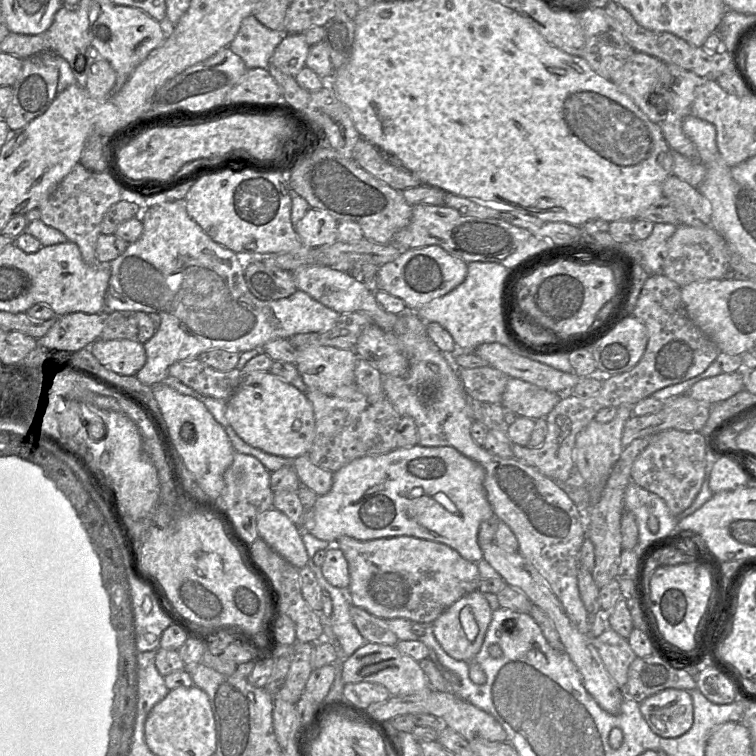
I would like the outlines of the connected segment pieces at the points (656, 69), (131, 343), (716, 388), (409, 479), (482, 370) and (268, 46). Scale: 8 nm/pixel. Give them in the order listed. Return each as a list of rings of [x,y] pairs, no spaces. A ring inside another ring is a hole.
[[[634,51],[610,79],[650,121],[656,124],[666,118],[666,113],[658,111],[650,103],[649,97],[654,93],[660,75],[663,74],[666,66],[666,63],[656,57]]]
[[[135,338],[98,339],[90,351],[104,367],[126,376],[136,375],[147,360],[144,344]]]
[[[743,363],[732,373],[721,373],[696,382],[688,391],[689,397],[714,404],[728,399],[746,387],[746,376],[754,369]]]
[[[412,447],[396,448],[386,454],[358,458],[333,474],[331,490],[318,496],[315,505],[303,514],[301,529],[314,537],[335,542],[342,536],[360,541],[412,536],[443,543],[456,550],[464,559],[478,563],[483,552],[478,543],[481,523],[494,512],[484,488],[485,470],[474,460],[461,454],[454,447]],[[444,493],[457,507],[457,513],[447,511],[436,501],[436,495]]]
[[[491,366],[457,368],[466,393],[482,403],[501,404],[508,380],[505,373]]]
[[[254,15],[245,17],[229,49],[244,61],[247,69],[267,69],[285,32],[261,24]]]

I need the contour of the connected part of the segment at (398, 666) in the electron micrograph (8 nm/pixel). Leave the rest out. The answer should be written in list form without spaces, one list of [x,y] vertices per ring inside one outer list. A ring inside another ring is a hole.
[[[367,643],[340,663],[341,678],[345,684],[371,682],[383,685],[392,696],[415,694],[430,688],[429,680],[419,662],[399,652],[395,646]]]

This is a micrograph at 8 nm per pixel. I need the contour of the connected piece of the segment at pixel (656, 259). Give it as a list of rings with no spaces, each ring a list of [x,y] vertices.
[[[654,223],[651,234],[641,244],[642,265],[649,274],[662,274],[664,248],[677,226],[669,223]]]

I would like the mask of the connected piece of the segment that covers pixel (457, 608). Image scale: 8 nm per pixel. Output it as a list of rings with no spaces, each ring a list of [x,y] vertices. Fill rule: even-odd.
[[[483,593],[467,594],[446,609],[434,622],[433,633],[443,650],[452,658],[470,663],[469,677],[477,685],[486,682],[486,675],[474,658],[481,649],[492,619],[492,610]]]

